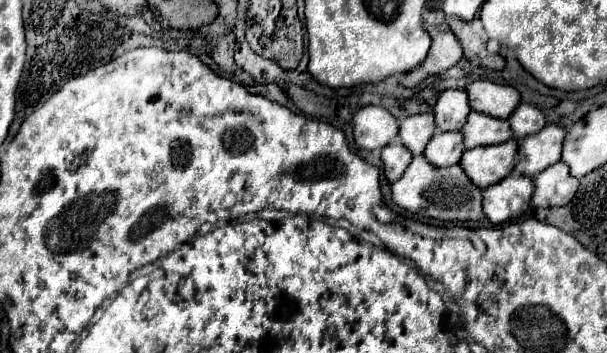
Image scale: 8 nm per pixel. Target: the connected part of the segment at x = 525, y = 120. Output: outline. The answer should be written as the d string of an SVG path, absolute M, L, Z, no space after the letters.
M528 103L518 105L514 113L508 117L508 121L518 139L522 139L524 135L534 135L536 131L540 131L540 127L546 125L544 113L538 107L528 105Z

